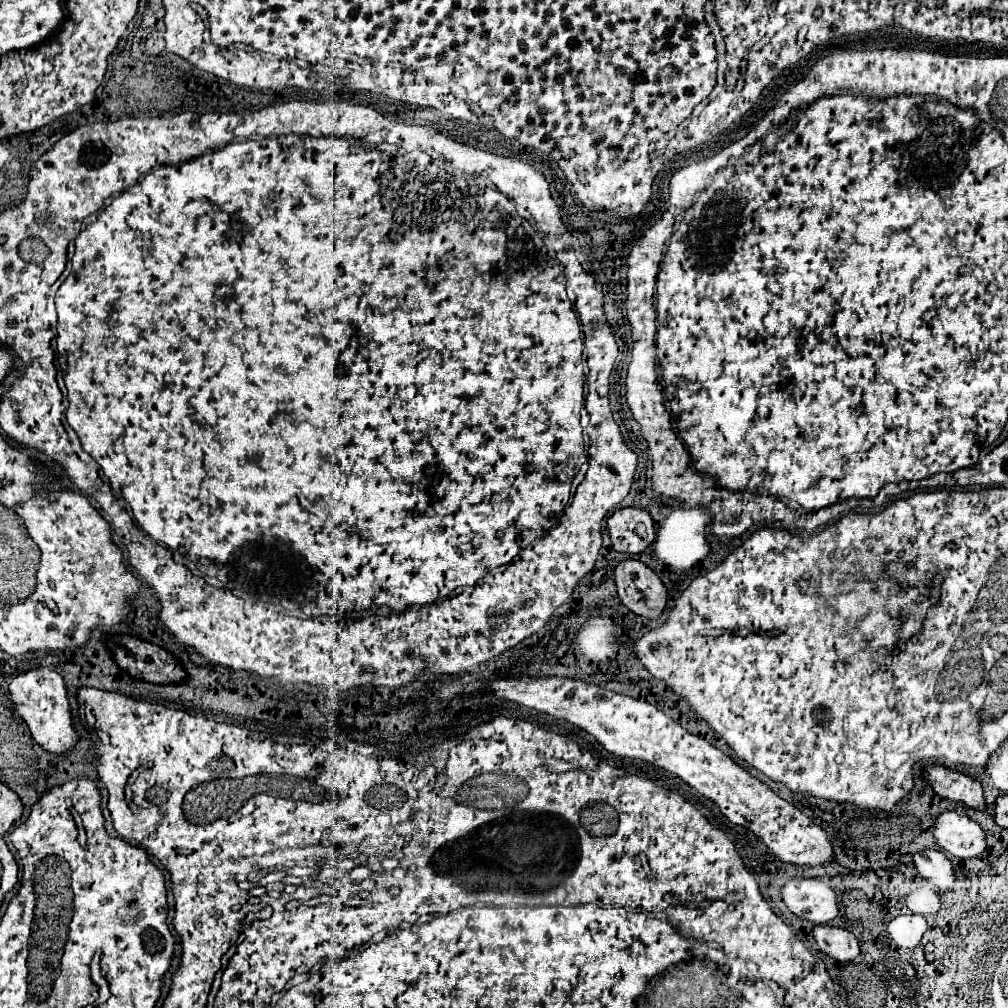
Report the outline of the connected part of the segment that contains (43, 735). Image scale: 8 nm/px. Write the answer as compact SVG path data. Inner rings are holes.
M41 667L41 669L31 669L27 673L19 673L11 681L9 693L15 703L17 713L29 725L31 735L37 737L37 743L54 755L61 755L73 749L80 737L73 731L67 691L63 685L63 677L57 671Z

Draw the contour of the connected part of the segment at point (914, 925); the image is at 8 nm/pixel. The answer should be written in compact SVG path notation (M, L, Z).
M899 915L887 925L887 935L905 949L915 949L927 931L927 921L923 915Z

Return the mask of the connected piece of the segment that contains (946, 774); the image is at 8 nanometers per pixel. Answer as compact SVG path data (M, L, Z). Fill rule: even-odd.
M931 765L925 769L925 779L935 789L935 793L945 799L961 801L975 811L987 809L983 787L973 777L967 777L957 771L949 771L941 765Z

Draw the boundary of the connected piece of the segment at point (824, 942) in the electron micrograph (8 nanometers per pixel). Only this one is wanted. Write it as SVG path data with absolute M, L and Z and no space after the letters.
M817 925L813 929L813 937L819 949L837 961L853 961L861 951L857 937L841 927Z

